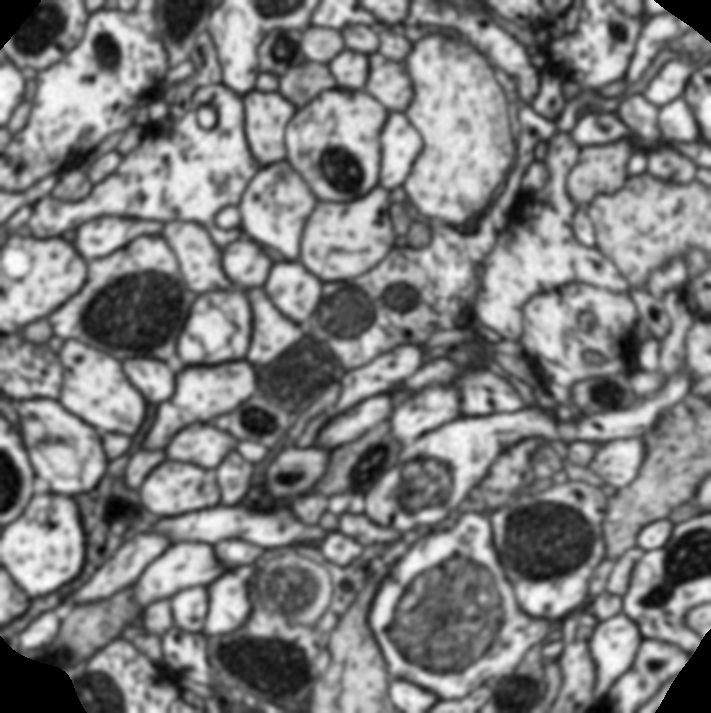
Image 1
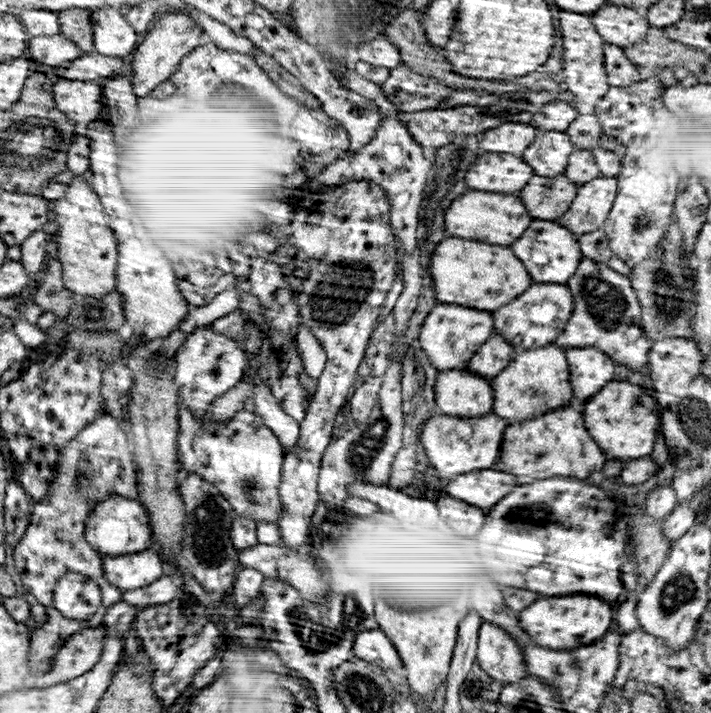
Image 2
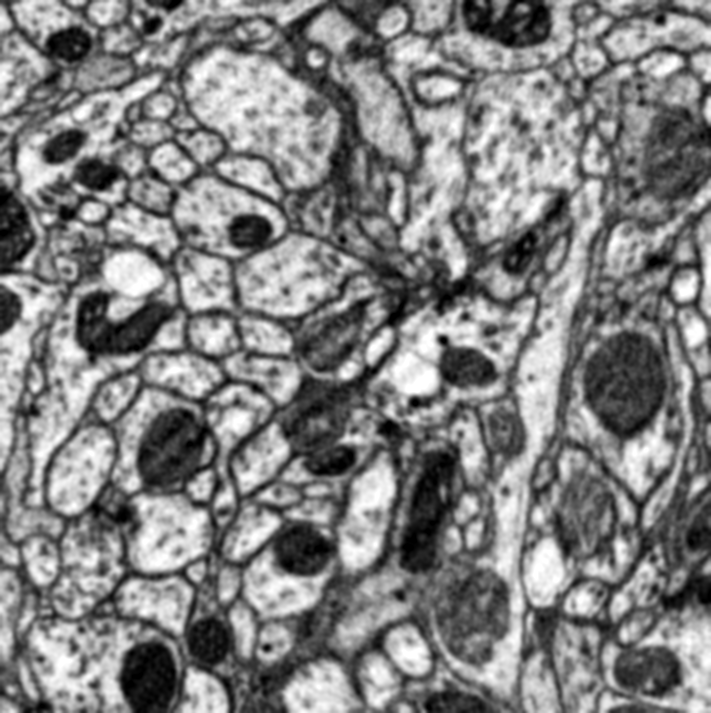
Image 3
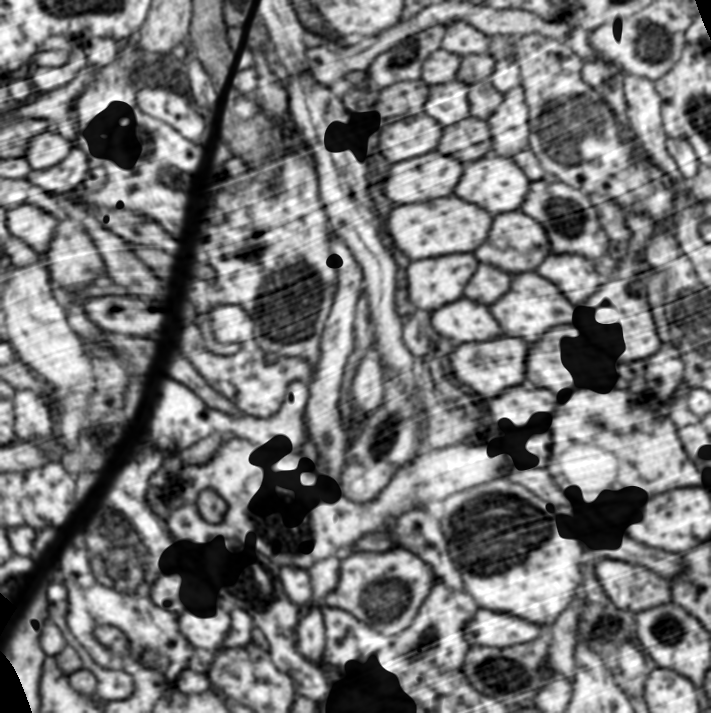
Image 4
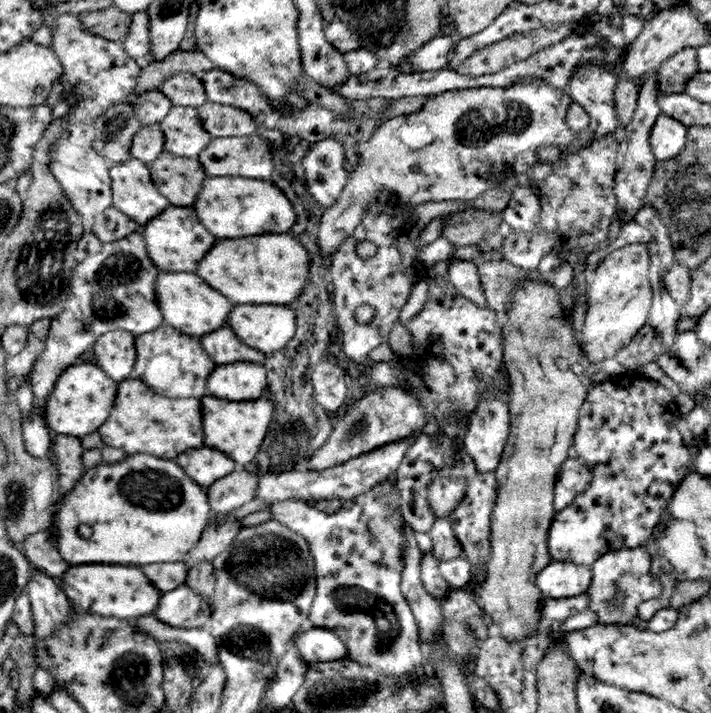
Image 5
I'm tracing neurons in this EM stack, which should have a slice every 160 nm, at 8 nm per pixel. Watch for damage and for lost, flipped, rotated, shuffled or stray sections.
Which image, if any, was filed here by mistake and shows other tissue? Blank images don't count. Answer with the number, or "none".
none

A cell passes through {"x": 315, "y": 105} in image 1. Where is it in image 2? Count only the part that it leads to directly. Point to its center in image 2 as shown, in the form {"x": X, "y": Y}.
{"x": 492, "y": 218}

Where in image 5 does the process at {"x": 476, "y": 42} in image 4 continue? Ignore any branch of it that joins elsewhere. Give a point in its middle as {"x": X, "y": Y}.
{"x": 169, "y": 17}

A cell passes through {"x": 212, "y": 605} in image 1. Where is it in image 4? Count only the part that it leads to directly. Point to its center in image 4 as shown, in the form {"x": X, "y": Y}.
{"x": 485, "y": 629}

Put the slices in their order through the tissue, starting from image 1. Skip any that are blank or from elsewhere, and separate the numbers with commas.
1, 3, 5, 2, 4

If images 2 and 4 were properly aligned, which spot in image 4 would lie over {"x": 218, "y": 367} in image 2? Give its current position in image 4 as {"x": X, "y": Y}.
{"x": 198, "y": 412}

